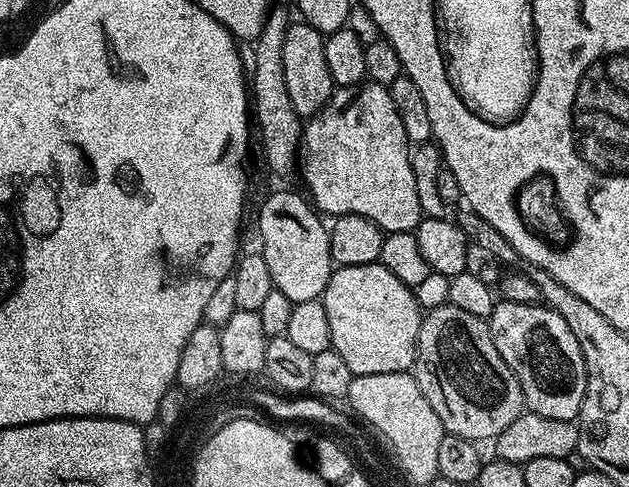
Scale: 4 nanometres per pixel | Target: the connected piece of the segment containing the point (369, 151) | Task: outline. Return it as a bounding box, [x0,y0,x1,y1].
[297,83,423,234]

